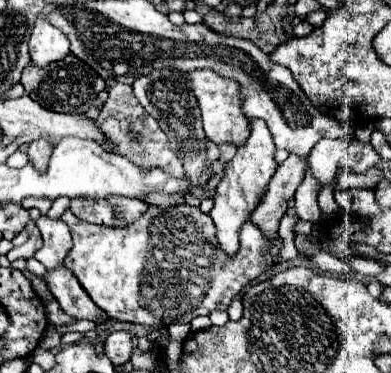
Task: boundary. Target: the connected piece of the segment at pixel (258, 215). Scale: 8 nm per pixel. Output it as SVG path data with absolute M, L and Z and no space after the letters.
M290 154L284 164L278 166L276 174L268 184L268 192L260 206L252 212L252 222L260 226L272 238L278 232L278 222L288 208L288 200L294 196L296 188L302 184L306 174L306 162L298 154Z

